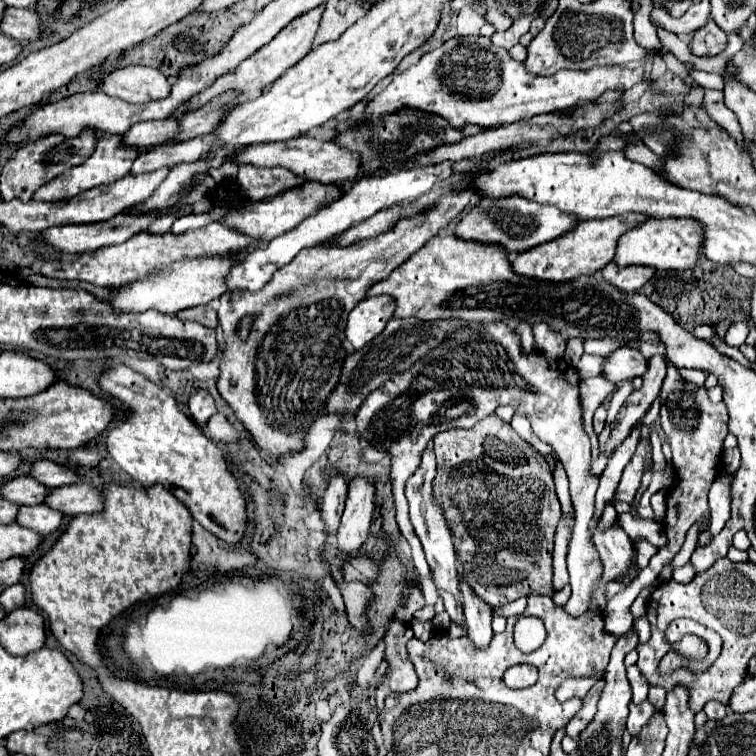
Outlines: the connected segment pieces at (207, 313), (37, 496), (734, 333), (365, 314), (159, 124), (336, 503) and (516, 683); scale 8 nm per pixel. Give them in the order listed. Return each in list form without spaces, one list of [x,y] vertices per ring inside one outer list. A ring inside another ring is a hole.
[[[204,305],[204,307],[192,307],[192,309],[184,309],[180,313],[176,313],[180,319],[188,319],[188,321],[196,321],[200,325],[206,327],[216,327],[218,319],[216,319],[216,309],[212,305]]]
[[[24,475],[2,485],[2,497],[18,505],[40,505],[48,495],[48,487],[40,485],[34,477]]]
[[[745,322],[732,324],[725,334],[724,341],[731,347],[739,348],[746,340],[749,329]]]
[[[388,295],[362,299],[348,315],[346,339],[358,351],[380,335],[394,313],[394,301]]]
[[[164,119],[164,121],[144,121],[144,123],[136,123],[132,125],[132,129],[128,129],[128,133],[124,133],[124,141],[128,141],[128,145],[156,145],[160,141],[170,139],[174,133],[178,131],[178,121],[174,119]]]
[[[336,473],[330,479],[326,493],[322,497],[322,503],[320,503],[320,519],[328,535],[334,535],[340,527],[340,513],[344,511],[346,493],[348,493],[348,483],[340,473]]]
[[[516,665],[504,673],[504,683],[512,689],[524,689],[536,683],[538,671],[532,665]]]

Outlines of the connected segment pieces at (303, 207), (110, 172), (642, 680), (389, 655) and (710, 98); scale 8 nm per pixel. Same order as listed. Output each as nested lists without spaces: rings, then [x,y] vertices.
[[[306,181],[298,189],[288,189],[288,191],[274,195],[274,197],[266,197],[266,199],[256,201],[256,203],[244,203],[244,205],[238,205],[236,209],[228,209],[228,213],[224,213],[224,217],[220,217],[218,221],[224,221],[224,225],[232,225],[234,229],[240,229],[240,233],[248,233],[248,237],[256,237],[256,241],[268,243],[272,237],[278,237],[282,233],[292,231],[306,217],[310,217],[318,209],[326,207],[328,203],[336,201],[338,197],[342,197],[342,193],[334,185]]]
[[[102,133],[98,137],[98,143],[96,143],[96,151],[92,153],[92,157],[78,165],[76,169],[68,169],[68,173],[60,173],[60,177],[54,177],[52,181],[48,181],[48,185],[42,185],[36,193],[34,193],[34,201],[64,201],[68,197],[74,197],[82,191],[88,191],[88,189],[94,189],[94,187],[100,187],[100,185],[110,185],[112,181],[124,177],[134,159],[138,157],[136,149],[134,147],[120,147],[120,137],[118,135],[110,135],[110,133]]]
[[[632,665],[630,669],[628,669],[628,681],[630,681],[630,685],[632,685],[632,691],[634,691],[634,703],[642,703],[646,697],[648,697],[648,681],[646,681],[646,677],[640,673],[640,669],[636,667],[636,665]]]
[[[392,619],[390,625],[388,625],[388,633],[384,637],[384,641],[386,641],[384,659],[388,661],[386,679],[388,679],[390,689],[394,693],[412,691],[418,685],[414,665],[408,659],[408,651],[406,651],[406,643],[410,639],[412,639],[410,623],[400,621],[400,619]]]
[[[706,89],[704,95],[704,105],[702,109],[708,113],[710,119],[714,119],[734,141],[742,141],[742,131],[740,131],[740,123],[736,121],[736,115],[724,105],[724,97],[722,91],[714,91],[714,89]]]

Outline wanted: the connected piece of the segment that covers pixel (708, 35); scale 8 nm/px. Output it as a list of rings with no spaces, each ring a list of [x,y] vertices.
[[[708,23],[706,27],[696,31],[696,37],[692,41],[692,53],[694,55],[718,55],[726,49],[727,44],[728,35],[716,23]]]

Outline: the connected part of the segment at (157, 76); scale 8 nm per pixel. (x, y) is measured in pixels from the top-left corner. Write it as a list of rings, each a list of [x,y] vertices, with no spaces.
[[[128,65],[124,69],[112,71],[102,87],[106,95],[124,99],[128,103],[148,103],[166,97],[172,89],[170,81],[154,67]]]

